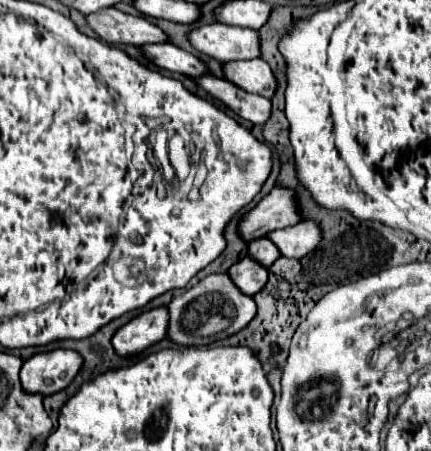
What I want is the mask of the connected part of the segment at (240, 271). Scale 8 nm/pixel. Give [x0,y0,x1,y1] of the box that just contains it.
[228,257,268,295]

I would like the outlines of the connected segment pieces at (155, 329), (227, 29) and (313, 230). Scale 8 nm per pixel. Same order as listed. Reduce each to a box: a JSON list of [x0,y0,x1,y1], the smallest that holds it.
[[112,307,168,357],[188,23,260,63],[266,221,320,259]]

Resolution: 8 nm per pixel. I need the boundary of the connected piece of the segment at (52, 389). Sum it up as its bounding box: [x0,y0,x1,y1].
[20,349,84,395]

